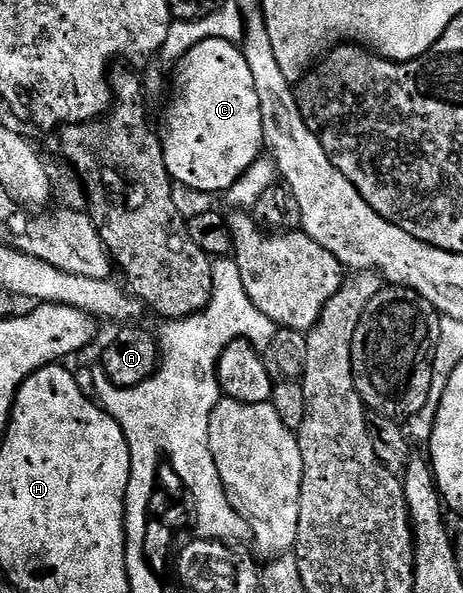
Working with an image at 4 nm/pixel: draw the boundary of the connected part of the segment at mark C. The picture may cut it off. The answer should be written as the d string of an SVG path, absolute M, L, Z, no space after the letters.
M205 39L201 43L197 43L197 47L193 47L186 53L182 59L174 66L175 69L175 102L171 105L171 118L167 121L167 134L162 134L163 154L165 155L165 167L169 171L172 182L184 185L187 189L196 189L199 193L219 193L226 194L228 189L233 187L233 183L237 183L237 179L241 176L249 166L260 160L261 154L264 152L265 142L263 140L263 124L261 123L261 103L257 99L257 83L253 83L253 74L249 71L249 63L245 63L245 55L242 48L234 41L226 41L225 39Z

